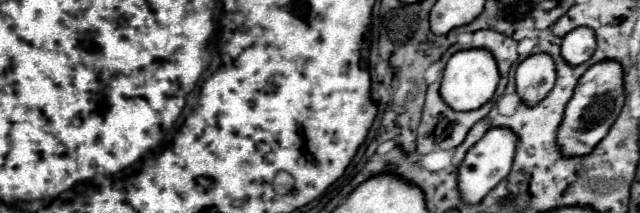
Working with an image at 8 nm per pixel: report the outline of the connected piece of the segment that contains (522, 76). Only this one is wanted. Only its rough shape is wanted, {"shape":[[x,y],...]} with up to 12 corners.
{"shape":[[550,54],[516,68],[518,96],[538,104],[556,82]]}

